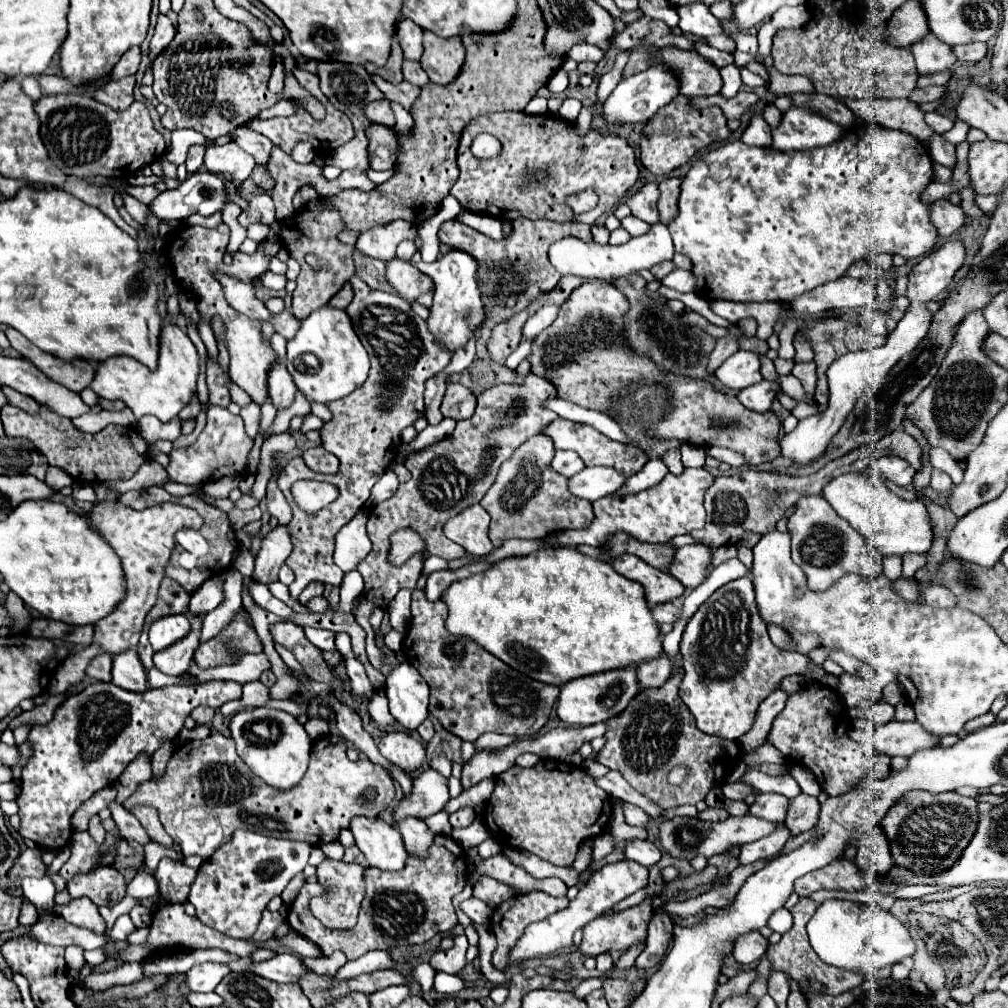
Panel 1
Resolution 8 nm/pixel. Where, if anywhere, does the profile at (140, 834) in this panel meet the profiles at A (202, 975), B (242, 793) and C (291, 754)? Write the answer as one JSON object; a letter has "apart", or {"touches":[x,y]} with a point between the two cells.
{"A":"apart","B":{"touches":[125,810]},"C":"apart"}

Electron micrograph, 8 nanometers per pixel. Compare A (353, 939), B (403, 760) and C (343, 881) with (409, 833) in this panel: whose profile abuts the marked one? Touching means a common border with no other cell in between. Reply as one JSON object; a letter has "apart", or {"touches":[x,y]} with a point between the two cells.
{"A":{"touches":[427,850]},"B":"apart","C":"apart"}

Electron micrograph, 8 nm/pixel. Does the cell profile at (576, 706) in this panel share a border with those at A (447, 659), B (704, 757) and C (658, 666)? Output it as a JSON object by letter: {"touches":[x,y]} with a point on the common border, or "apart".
{"A":{"touches":[557,698]},"B":{"touches":[625,708]},"C":{"touches":[637,677]}}

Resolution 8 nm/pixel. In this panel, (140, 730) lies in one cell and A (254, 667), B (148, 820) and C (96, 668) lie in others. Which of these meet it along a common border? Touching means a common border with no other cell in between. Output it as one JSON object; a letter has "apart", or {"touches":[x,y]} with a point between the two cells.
{"A":{"touches":[226,680]},"B":"apart","C":{"touches":[102,681]}}

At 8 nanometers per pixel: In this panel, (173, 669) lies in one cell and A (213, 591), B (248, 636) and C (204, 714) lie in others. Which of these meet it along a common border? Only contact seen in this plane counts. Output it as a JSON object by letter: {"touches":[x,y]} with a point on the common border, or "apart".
{"A":{"touches":[196,613]},"B":{"touches":[194,651]},"C":"apart"}

